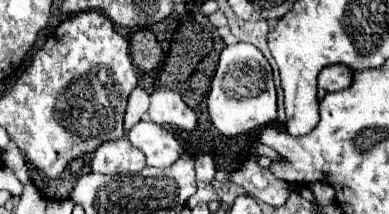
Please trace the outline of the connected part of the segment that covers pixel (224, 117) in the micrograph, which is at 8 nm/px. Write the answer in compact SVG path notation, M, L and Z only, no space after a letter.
M239 42L223 48L211 82L211 90L207 94L207 108L209 108L211 122L225 136L245 134L277 118L277 96L275 96L273 72L267 58L253 44Z

